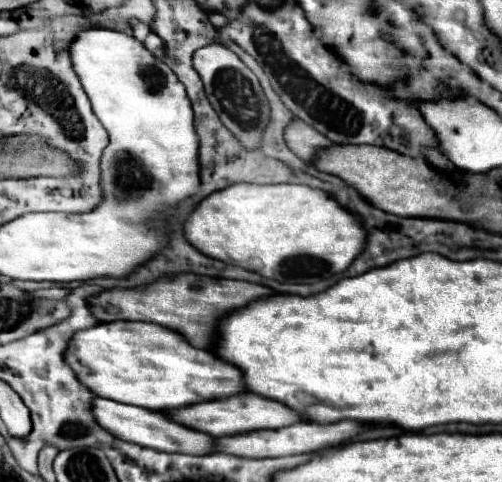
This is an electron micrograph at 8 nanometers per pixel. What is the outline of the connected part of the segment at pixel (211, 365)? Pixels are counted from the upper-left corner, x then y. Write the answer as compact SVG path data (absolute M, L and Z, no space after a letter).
M112 321L76 331L66 347L64 361L96 397L150 411L176 409L244 391L242 373L234 365L210 351L190 347L184 337L154 323Z

